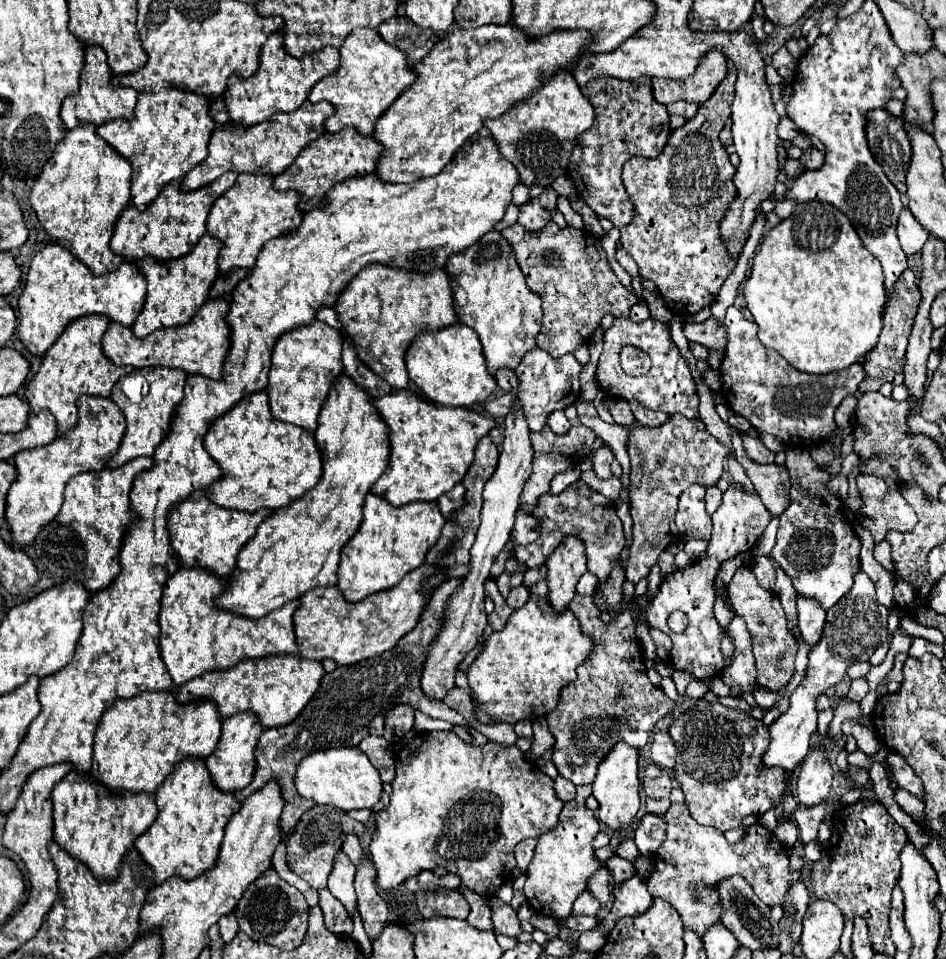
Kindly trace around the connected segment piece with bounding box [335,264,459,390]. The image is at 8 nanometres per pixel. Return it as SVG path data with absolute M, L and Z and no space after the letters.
M367 266L341 292L335 310L345 332L355 340L359 358L397 390L403 390L409 384L405 352L415 334L437 332L445 326L459 324L445 268L429 270L429 274L417 274L409 270L395 270L393 266Z

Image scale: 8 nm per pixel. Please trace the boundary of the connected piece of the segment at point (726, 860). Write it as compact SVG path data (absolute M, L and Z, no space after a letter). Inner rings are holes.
M671 804L665 814L665 822L667 838L653 856L655 872L649 876L647 890L653 898L669 902L679 912L683 926L701 938L711 924L721 920L721 898L717 898L715 888L715 882L721 882L721 878L739 874L753 886L753 892L765 900L765 904L777 906L783 904L789 886L801 876L799 872L789 872L787 850L781 846L781 842L777 842L773 832L759 824L749 826L743 840L729 844L721 830L697 824L685 804Z

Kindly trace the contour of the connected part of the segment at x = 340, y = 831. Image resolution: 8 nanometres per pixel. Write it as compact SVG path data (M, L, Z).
M315 806L307 810L297 826L291 832L291 846L287 848L287 866L307 880L315 890L327 888L327 878L333 870L333 860L341 852L345 834L361 836L365 832L363 822L353 820L345 810L337 810L335 806Z

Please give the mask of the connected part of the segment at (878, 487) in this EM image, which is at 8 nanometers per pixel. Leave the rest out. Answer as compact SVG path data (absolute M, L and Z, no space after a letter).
M859 474L857 488L861 492L861 498L885 498L885 494L889 494L889 486L877 476Z

